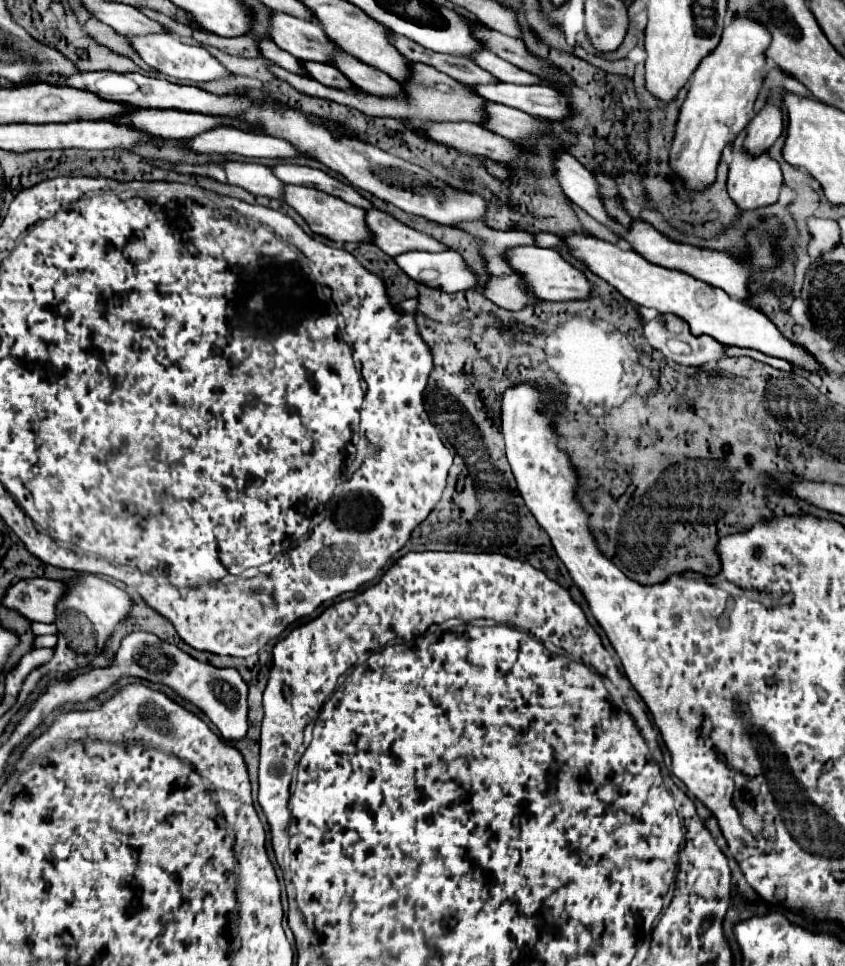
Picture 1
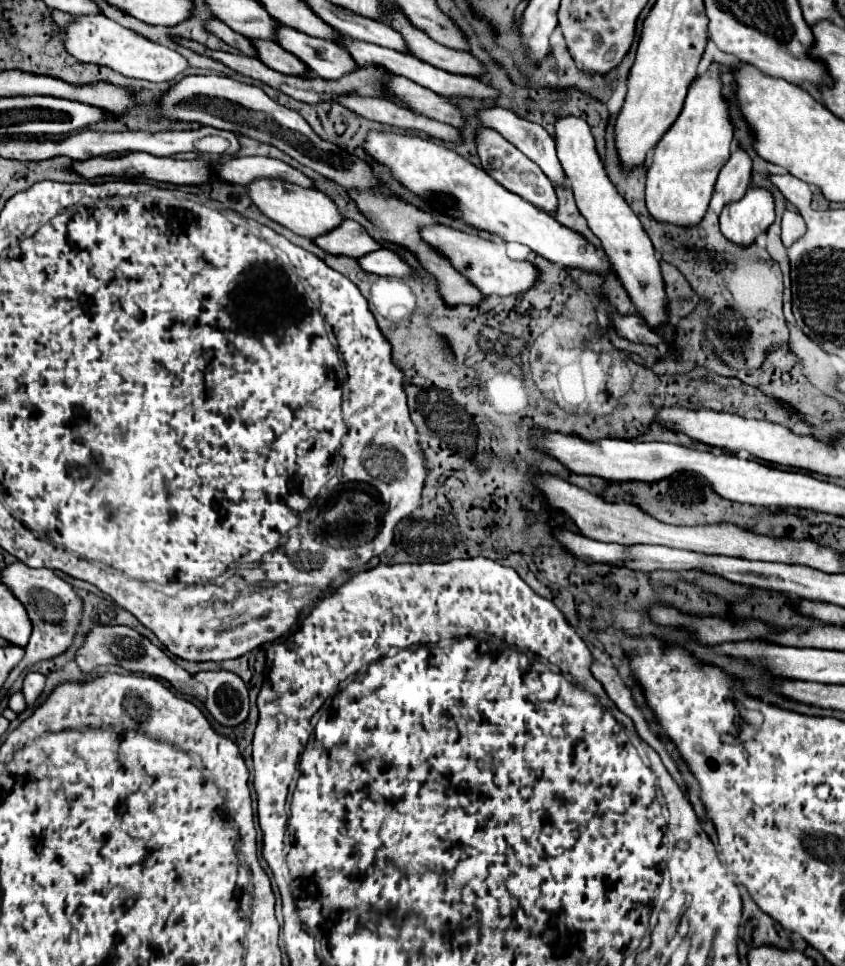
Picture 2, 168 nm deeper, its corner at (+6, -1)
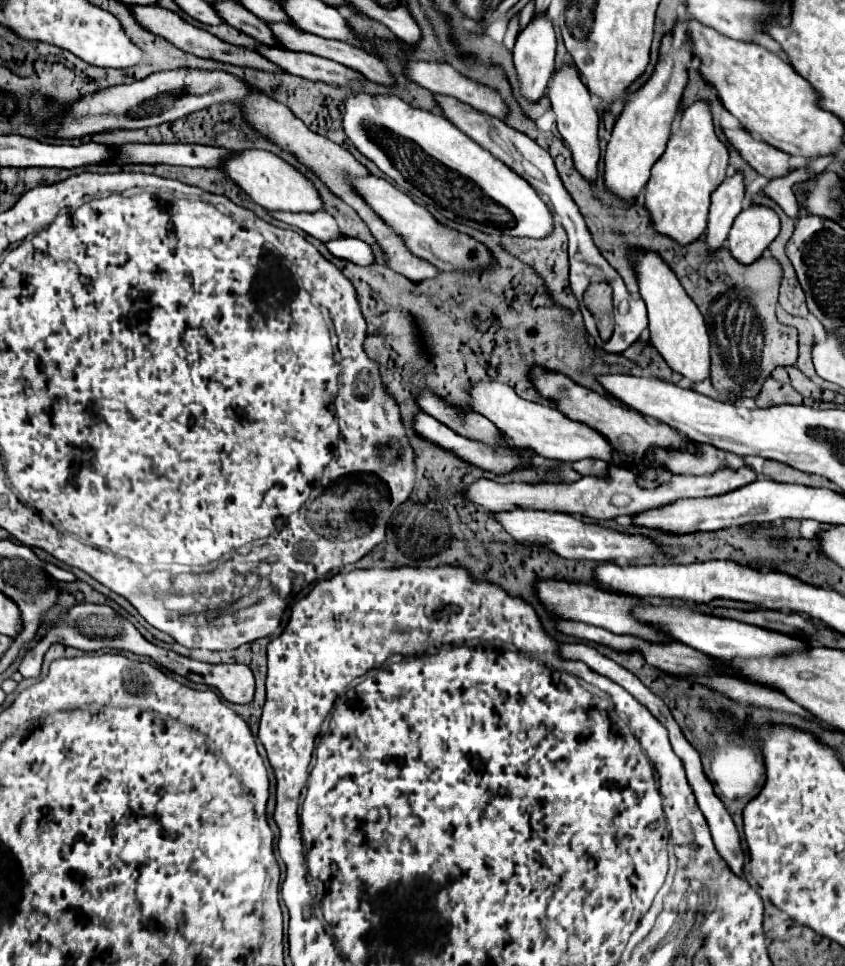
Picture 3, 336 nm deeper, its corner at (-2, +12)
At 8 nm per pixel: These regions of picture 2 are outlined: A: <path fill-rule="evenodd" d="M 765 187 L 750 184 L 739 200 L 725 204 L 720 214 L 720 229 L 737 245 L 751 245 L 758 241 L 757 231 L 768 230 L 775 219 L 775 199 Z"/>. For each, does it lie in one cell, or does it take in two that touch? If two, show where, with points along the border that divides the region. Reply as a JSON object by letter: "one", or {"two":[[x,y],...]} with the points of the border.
{"A":"one"}

